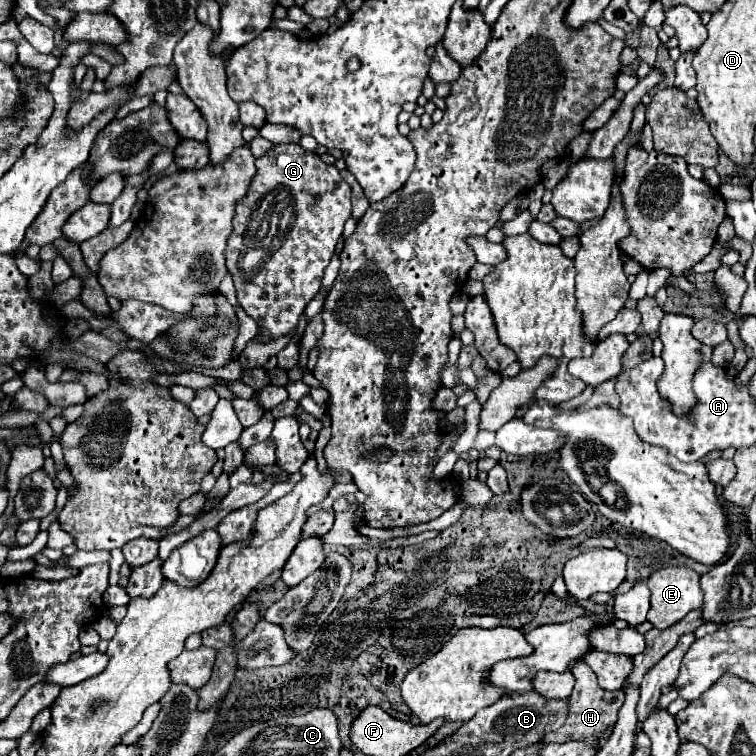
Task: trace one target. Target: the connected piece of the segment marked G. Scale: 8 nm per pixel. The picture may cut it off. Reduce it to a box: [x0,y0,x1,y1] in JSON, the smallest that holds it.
[225,143,351,339]

